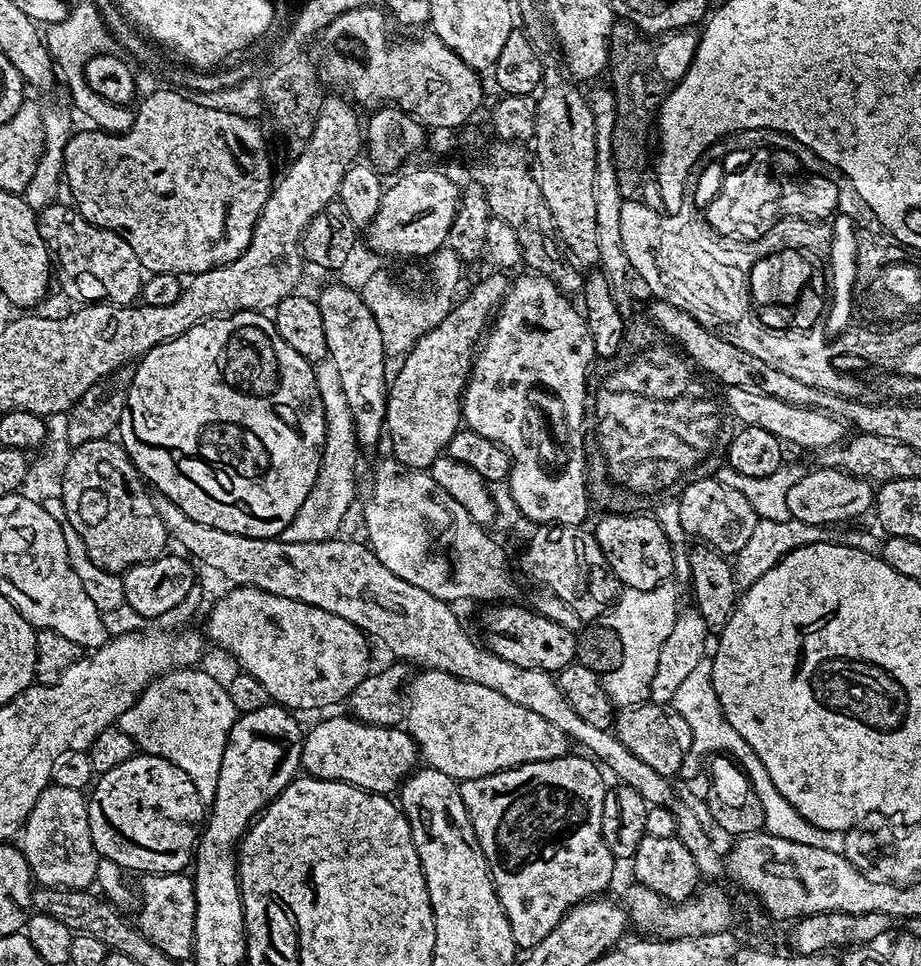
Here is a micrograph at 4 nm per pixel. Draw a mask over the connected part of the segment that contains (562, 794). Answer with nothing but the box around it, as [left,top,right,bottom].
[459,755,618,950]

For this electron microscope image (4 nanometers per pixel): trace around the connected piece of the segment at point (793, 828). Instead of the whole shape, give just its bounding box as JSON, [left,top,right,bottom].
[670,658,845,852]

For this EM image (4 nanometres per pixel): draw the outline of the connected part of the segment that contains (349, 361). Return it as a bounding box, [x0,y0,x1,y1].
[315,284,390,449]

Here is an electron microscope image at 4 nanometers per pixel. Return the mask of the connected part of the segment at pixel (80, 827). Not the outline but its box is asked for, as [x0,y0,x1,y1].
[18,783,100,892]

